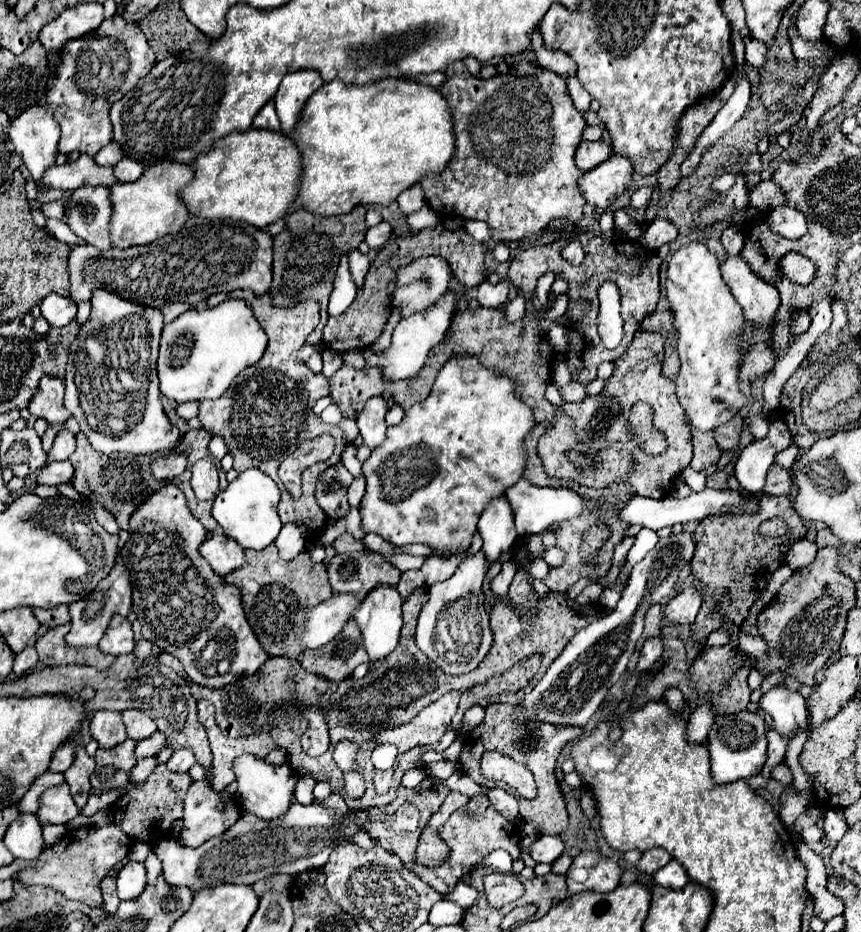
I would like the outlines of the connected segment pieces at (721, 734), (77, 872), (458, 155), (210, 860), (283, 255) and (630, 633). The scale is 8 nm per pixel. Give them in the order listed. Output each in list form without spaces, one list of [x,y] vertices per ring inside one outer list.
[[[734,713],[732,717],[716,715],[716,723],[712,725],[706,739],[710,761],[712,761],[712,781],[716,785],[734,783],[738,779],[750,779],[758,775],[764,767],[768,755],[768,739],[766,739],[766,723],[758,713]]]
[[[118,825],[106,827],[82,827],[68,831],[64,839],[54,845],[46,847],[32,867],[26,867],[18,873],[18,879],[24,885],[44,885],[56,889],[66,899],[78,899],[82,903],[102,907],[102,891],[100,881],[106,877],[108,871],[116,861],[126,857],[128,853],[128,835]]]
[[[454,61],[446,71],[446,77],[448,81],[444,85],[440,85],[440,93],[446,97],[448,105],[450,105],[450,111],[452,111],[452,123],[454,123],[454,137],[456,137],[456,151],[454,151],[454,157],[448,161],[448,165],[444,167],[444,171],[440,175],[426,175],[420,185],[426,193],[426,201],[430,203],[430,207],[440,215],[440,217],[462,217],[462,219],[478,219],[478,221],[484,221],[488,223],[490,231],[492,231],[492,239],[494,241],[516,241],[516,239],[524,239],[528,235],[534,235],[534,233],[542,233],[548,225],[548,221],[552,219],[568,219],[568,221],[580,221],[582,219],[582,207],[584,207],[584,197],[580,197],[580,191],[578,191],[578,179],[582,175],[582,171],[578,171],[576,163],[574,163],[574,153],[576,153],[576,147],[578,143],[582,141],[582,131],[586,127],[586,121],[584,117],[580,115],[580,111],[574,107],[572,103],[572,97],[566,89],[566,81],[562,77],[558,77],[556,73],[552,71],[546,71],[538,65],[532,65],[528,61],[518,61],[510,67],[508,73],[502,73],[502,75],[494,75],[490,79],[476,79],[462,61]]]
[[[292,803],[284,817],[276,821],[264,821],[252,813],[242,813],[242,817],[220,837],[206,841],[204,845],[190,849],[182,847],[174,837],[162,837],[154,845],[156,857],[162,861],[162,871],[168,883],[186,885],[194,893],[204,887],[216,887],[222,883],[244,883],[252,885],[274,873],[298,875],[312,867],[322,867],[328,855],[342,839],[350,839],[360,831],[360,823],[368,815],[364,811],[350,811],[342,823],[328,815],[326,807],[320,805],[300,805]]]
[[[356,207],[352,213],[344,217],[330,217],[330,219],[316,217],[304,209],[298,209],[286,217],[286,227],[274,237],[274,279],[270,287],[274,305],[292,307],[308,299],[316,299],[320,303],[322,319],[318,329],[308,337],[310,345],[322,341],[328,297],[332,293],[332,283],[342,253],[350,253],[352,249],[358,247],[360,241],[364,241],[364,235],[368,231],[364,215],[366,207]]]
[[[682,531],[680,535],[672,533],[670,537],[660,539],[658,545],[640,563],[634,565],[630,581],[616,609],[604,619],[590,623],[574,635],[574,639],[550,665],[538,685],[524,695],[522,703],[516,705],[516,715],[530,719],[538,717],[540,721],[554,725],[586,725],[594,711],[602,705],[610,687],[626,671],[630,655],[634,653],[634,645],[642,635],[644,615],[648,607],[668,597],[672,585],[678,579],[678,571],[694,557],[694,549],[696,543],[686,531]]]

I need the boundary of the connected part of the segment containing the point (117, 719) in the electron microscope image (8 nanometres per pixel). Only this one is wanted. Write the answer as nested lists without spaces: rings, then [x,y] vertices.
[[[96,711],[90,719],[90,733],[102,749],[112,749],[126,741],[126,729],[122,725],[122,713]]]

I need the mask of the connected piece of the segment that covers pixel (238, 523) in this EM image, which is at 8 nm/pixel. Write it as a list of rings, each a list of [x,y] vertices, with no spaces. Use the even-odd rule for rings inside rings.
[[[246,469],[240,473],[224,491],[220,491],[212,505],[212,517],[224,529],[228,537],[238,541],[244,549],[266,549],[270,543],[276,541],[282,523],[278,517],[278,501],[280,491],[278,485],[258,469]]]

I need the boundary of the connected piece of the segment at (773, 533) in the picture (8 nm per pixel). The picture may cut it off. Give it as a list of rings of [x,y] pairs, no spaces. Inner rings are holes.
[[[770,519],[760,527],[760,533],[764,537],[782,537],[786,533],[786,523],[782,519]]]

